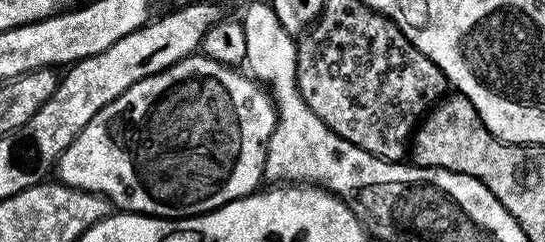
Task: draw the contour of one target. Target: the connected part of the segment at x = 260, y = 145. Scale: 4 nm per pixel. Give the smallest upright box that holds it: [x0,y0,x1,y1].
[56,52,276,218]

